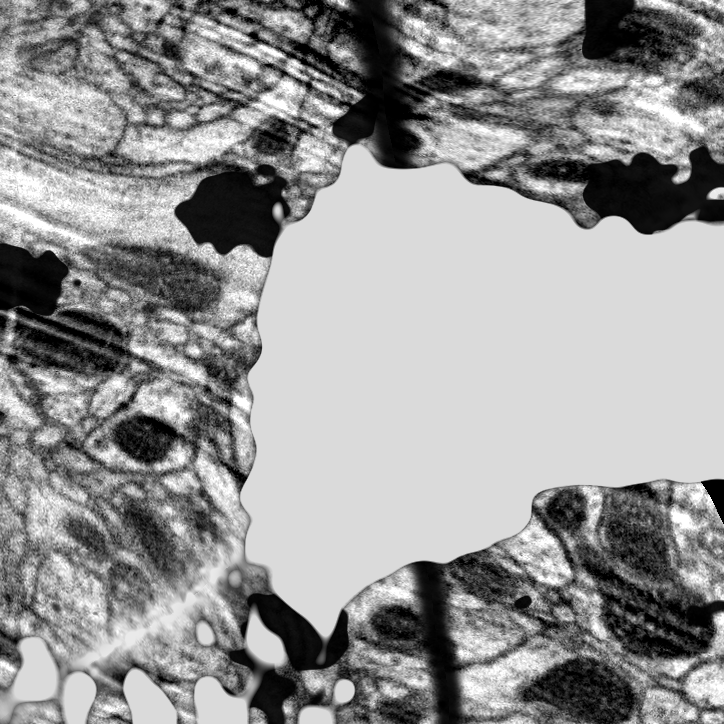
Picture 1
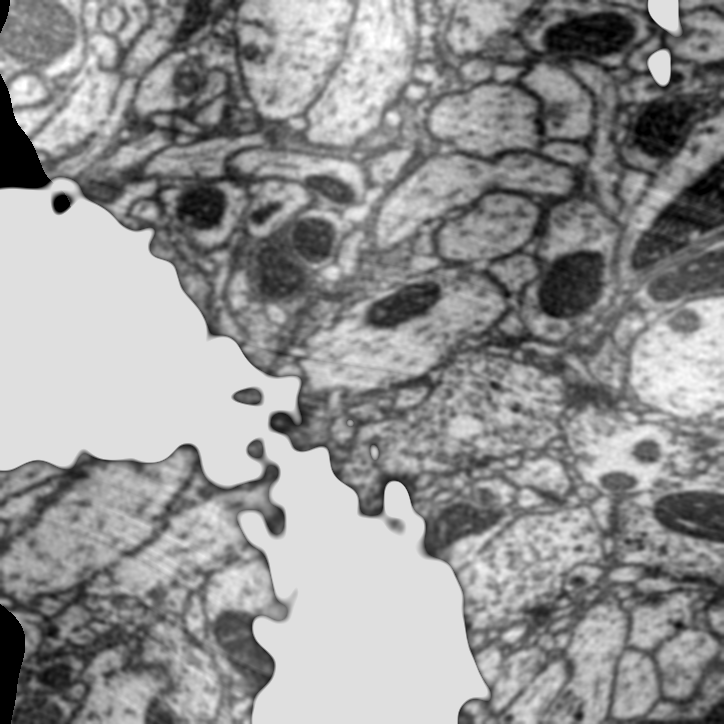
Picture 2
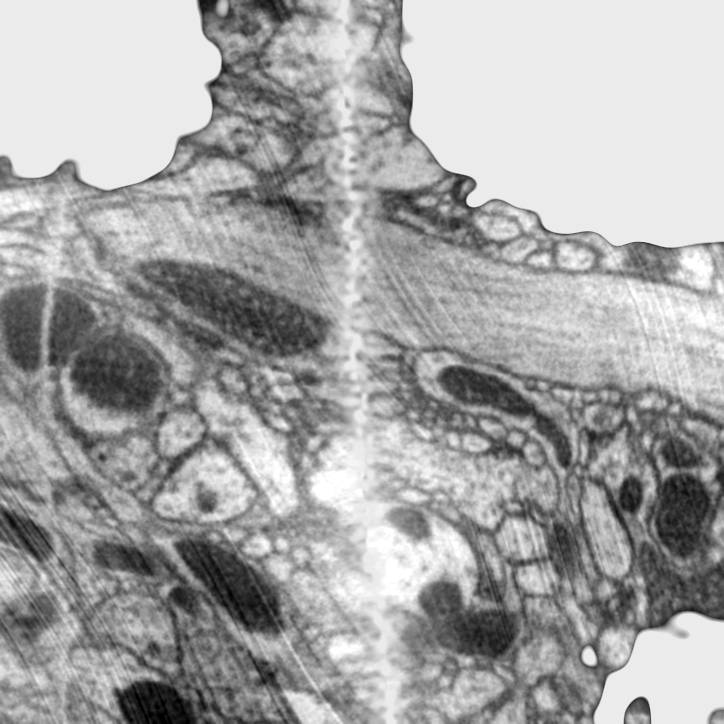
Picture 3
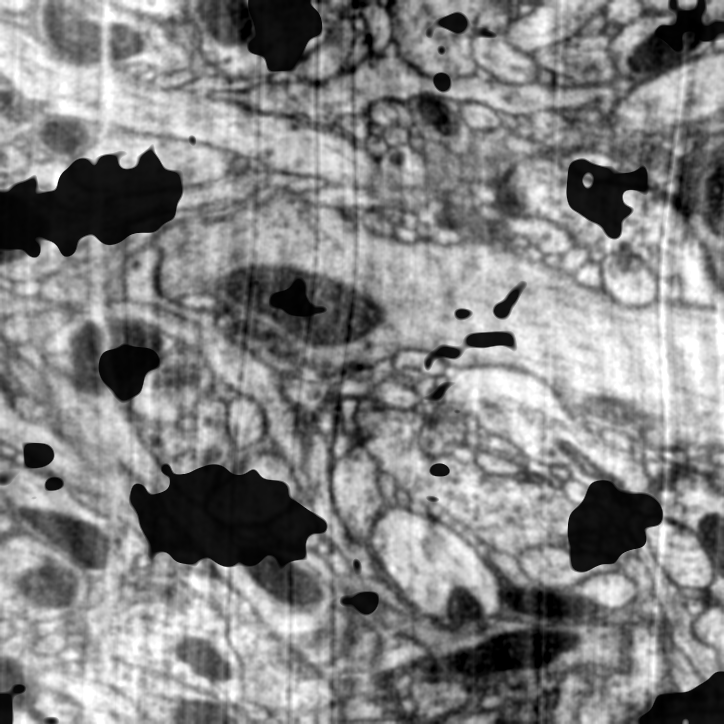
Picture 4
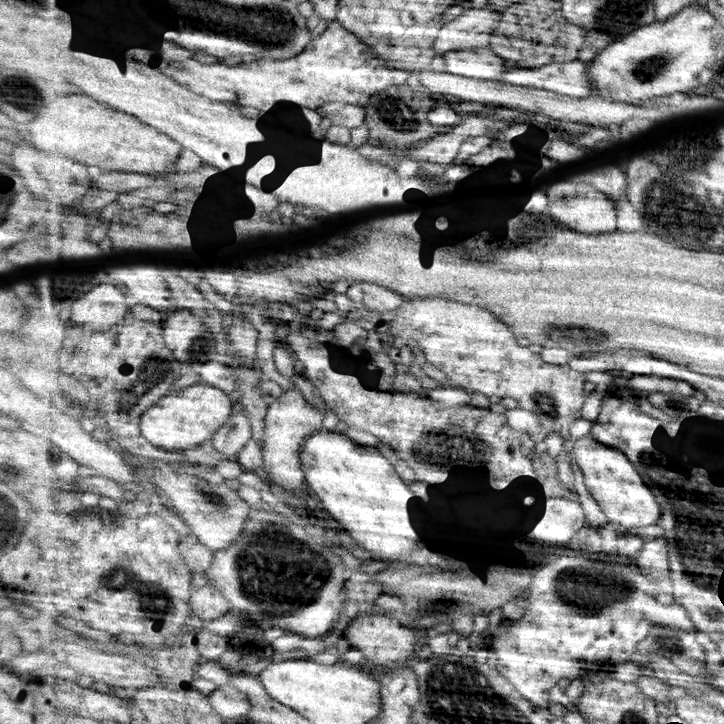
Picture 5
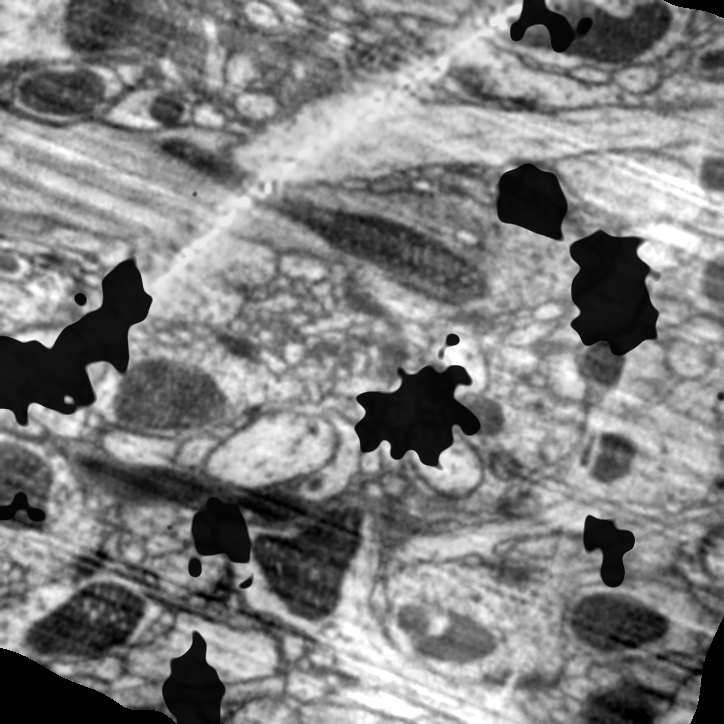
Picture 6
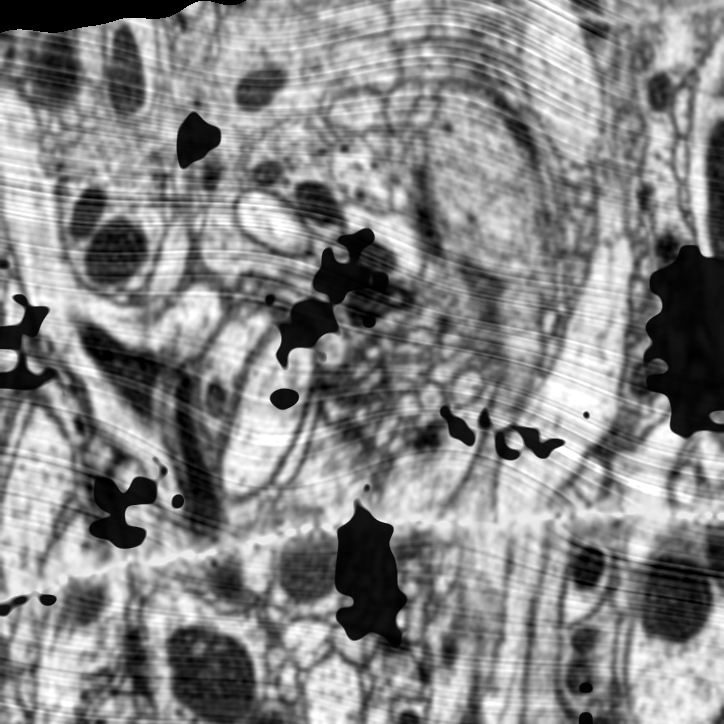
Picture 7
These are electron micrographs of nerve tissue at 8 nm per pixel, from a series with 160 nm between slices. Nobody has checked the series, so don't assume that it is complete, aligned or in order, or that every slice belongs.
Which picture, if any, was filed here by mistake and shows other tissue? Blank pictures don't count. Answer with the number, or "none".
2

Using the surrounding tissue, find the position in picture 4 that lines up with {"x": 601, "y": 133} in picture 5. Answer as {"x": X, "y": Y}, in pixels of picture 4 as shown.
{"x": 658, "y": 145}

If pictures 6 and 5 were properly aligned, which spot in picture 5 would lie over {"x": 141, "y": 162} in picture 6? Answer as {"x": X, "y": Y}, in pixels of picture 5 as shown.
{"x": 582, "y": 261}

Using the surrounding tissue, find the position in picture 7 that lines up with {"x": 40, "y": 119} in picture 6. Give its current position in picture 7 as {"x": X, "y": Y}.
{"x": 561, "y": 683}

